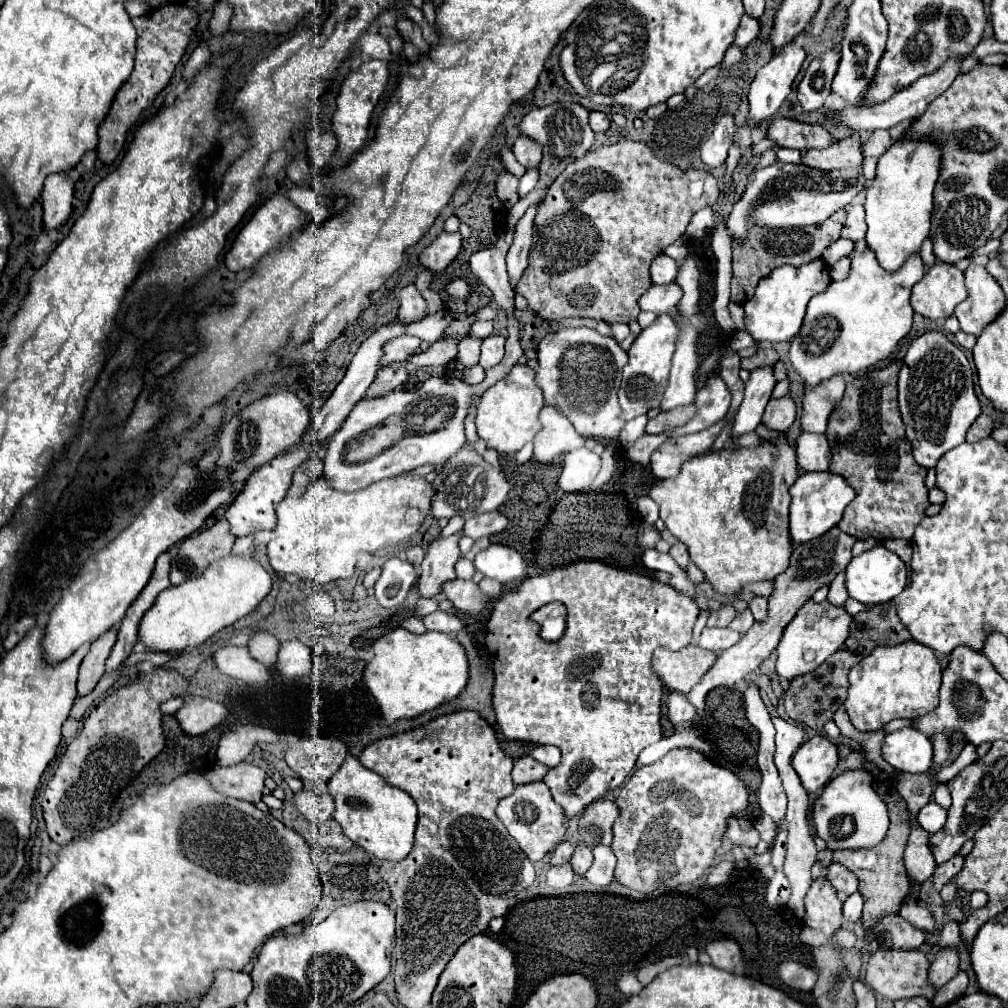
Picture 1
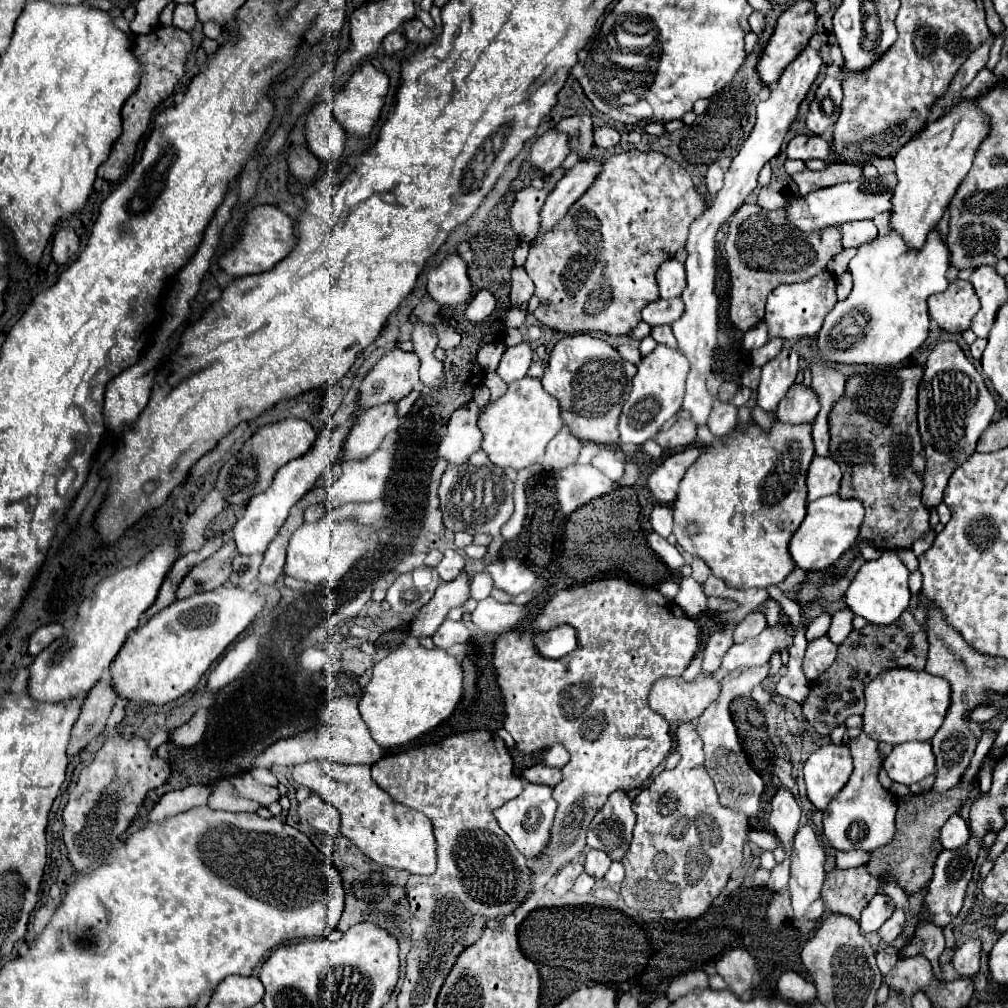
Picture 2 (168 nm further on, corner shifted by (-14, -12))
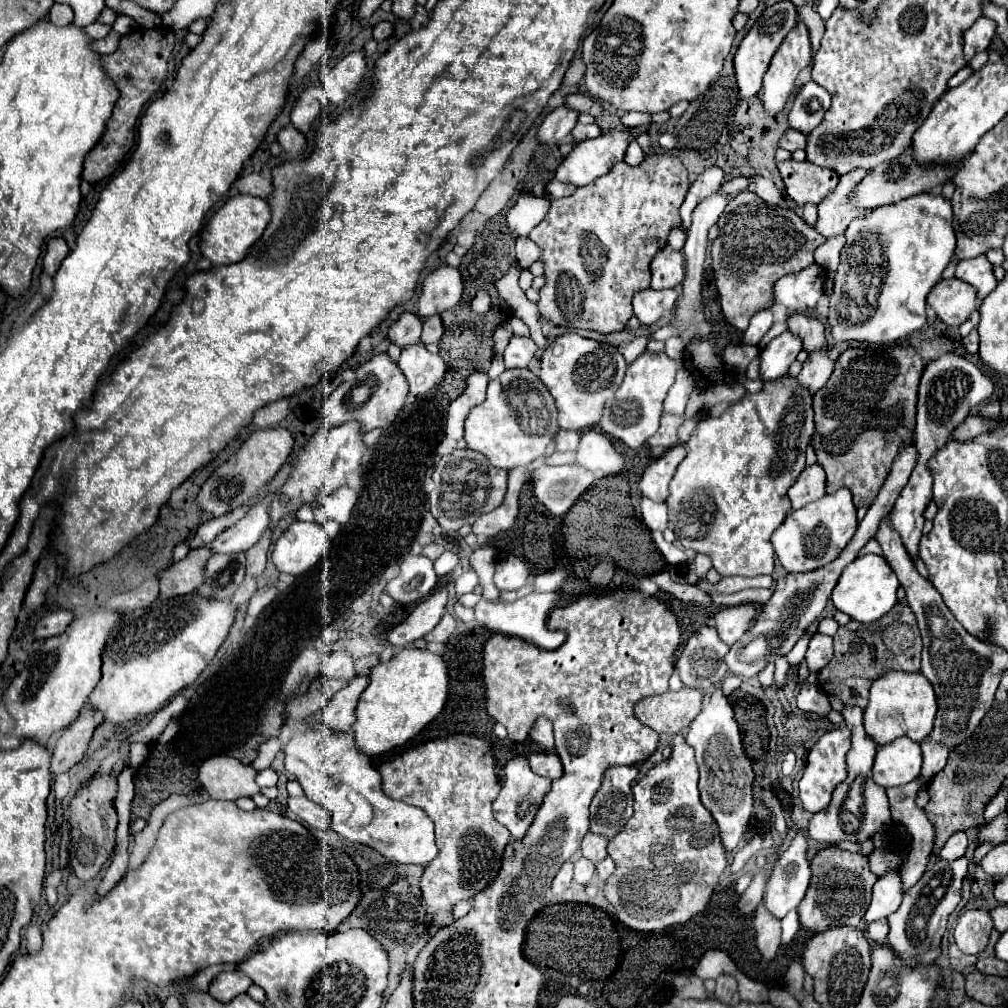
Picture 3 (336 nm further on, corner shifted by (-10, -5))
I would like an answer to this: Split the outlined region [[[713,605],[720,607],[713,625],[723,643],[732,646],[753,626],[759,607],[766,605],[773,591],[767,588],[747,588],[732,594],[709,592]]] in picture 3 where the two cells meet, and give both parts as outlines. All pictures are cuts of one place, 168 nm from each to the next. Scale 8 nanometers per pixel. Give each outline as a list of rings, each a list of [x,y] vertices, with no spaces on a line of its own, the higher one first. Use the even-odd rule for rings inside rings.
[[[747,588],[732,594],[718,594],[716,592],[709,592],[709,594],[716,607],[754,604],[759,608],[770,601],[773,591],[767,588]]]
[[[754,604],[720,607],[719,612],[713,617],[713,625],[722,642],[732,646],[753,626],[757,614],[759,608]]]

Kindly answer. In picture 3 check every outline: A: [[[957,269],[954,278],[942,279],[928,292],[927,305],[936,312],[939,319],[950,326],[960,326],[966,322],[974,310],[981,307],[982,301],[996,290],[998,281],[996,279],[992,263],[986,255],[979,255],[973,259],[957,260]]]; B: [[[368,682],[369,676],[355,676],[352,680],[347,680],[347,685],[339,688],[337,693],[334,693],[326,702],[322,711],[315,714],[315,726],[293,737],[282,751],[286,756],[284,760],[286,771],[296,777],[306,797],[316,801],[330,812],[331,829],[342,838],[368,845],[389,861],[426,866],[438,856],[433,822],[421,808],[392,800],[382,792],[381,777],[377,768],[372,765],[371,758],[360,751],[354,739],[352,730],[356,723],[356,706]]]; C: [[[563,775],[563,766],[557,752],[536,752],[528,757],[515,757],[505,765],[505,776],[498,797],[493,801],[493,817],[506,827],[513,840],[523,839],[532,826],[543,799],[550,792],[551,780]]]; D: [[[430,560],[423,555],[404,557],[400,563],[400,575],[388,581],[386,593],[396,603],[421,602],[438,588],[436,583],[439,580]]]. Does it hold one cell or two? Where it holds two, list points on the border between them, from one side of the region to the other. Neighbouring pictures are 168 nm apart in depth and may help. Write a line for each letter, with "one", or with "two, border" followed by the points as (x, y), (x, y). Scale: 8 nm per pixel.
A: two, border (955, 277), (965, 281), (976, 292), (975, 304), (977, 307)
B: two, border (321, 712), (322, 723), (332, 732), (344, 733), (351, 731)
C: two, border (527, 757), (526, 760), (529, 766), (536, 773), (551, 779)
D: one

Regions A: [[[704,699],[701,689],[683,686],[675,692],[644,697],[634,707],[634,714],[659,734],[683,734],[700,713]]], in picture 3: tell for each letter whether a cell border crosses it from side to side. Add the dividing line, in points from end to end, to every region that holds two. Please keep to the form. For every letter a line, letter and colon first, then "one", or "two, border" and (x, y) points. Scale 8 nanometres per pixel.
A: one

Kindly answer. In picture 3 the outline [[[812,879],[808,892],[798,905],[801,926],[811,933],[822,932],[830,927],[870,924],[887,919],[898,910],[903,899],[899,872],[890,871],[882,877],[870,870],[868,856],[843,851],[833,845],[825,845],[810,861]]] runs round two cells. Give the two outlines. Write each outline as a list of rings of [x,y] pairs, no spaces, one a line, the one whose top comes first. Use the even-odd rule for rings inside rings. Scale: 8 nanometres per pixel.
[[[825,845],[810,861],[812,879],[808,892],[798,905],[801,926],[811,933],[830,927],[858,927],[871,903],[873,887],[878,880],[870,870],[868,856],[843,851],[833,845]]]
[[[890,871],[878,877],[873,887],[871,903],[863,917],[863,922],[870,924],[887,919],[898,910],[903,899],[903,891],[899,872]]]

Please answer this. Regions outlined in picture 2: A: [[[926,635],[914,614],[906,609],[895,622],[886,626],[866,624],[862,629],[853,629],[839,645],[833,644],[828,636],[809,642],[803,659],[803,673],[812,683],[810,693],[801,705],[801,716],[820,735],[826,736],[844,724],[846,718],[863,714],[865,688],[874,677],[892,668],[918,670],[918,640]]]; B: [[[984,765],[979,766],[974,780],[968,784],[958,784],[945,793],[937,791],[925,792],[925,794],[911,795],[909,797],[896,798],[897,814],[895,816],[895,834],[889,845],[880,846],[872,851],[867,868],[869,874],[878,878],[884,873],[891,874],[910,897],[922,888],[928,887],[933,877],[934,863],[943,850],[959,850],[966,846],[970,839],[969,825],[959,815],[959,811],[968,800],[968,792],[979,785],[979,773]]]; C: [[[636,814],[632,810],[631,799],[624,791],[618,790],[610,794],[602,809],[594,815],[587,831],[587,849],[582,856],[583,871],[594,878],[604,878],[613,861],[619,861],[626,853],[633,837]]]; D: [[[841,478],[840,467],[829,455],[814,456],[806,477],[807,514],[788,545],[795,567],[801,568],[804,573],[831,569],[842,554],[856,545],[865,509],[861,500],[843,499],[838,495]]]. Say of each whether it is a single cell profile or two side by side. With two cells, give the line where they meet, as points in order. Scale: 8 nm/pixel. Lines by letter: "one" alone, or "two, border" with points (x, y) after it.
A: two, border (838, 645), (833, 661), (812, 682)
B: two, border (958, 813), (955, 812), (941, 826), (939, 840), (945, 848)
C: two, border (588, 848), (601, 849), (612, 861)
D: two, border (836, 493), (817, 497), (807, 503)

